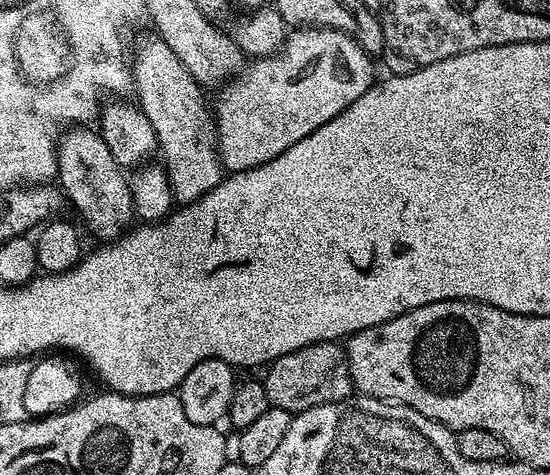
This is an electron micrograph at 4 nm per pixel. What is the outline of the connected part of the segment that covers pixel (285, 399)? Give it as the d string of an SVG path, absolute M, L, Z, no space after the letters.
M337 341L327 343L312 343L303 349L295 349L291 353L281 355L268 364L269 371L263 376L265 396L271 407L278 407L290 413L306 411L324 403L341 403L354 394L355 388L347 370L347 360L342 344Z

